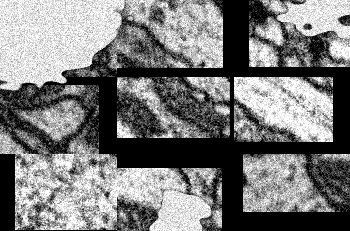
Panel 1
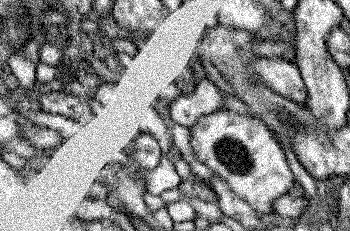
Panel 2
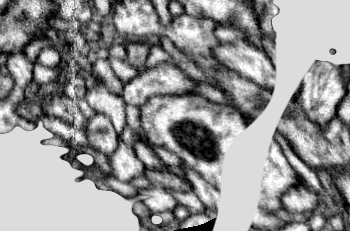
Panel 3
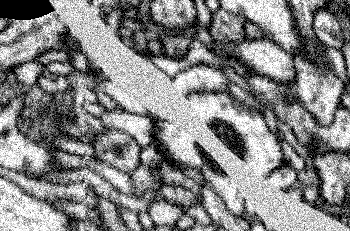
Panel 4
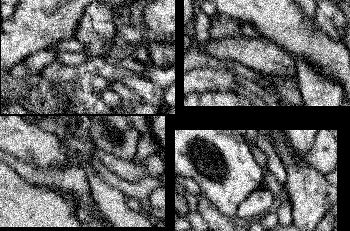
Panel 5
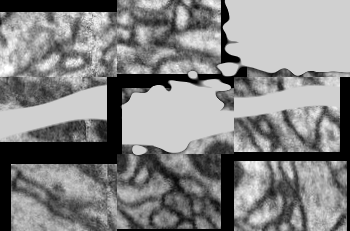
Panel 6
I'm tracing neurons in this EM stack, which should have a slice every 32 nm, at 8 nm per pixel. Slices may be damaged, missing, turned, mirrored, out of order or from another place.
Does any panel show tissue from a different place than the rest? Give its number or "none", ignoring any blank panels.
1

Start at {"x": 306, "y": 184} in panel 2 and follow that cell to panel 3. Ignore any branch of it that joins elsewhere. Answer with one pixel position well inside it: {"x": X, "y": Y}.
{"x": 308, "y": 176}

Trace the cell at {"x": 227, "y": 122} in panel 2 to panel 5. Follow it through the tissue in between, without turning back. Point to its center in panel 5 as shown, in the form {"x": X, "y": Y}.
{"x": 215, "y": 156}

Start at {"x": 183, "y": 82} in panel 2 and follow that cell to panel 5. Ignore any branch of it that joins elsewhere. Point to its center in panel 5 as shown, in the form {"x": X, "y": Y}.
{"x": 162, "y": 54}

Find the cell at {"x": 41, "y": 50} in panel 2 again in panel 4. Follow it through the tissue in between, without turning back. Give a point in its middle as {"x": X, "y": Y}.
{"x": 57, "y": 68}

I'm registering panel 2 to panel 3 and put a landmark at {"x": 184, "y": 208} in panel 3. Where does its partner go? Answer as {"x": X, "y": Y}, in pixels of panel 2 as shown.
{"x": 203, "y": 216}

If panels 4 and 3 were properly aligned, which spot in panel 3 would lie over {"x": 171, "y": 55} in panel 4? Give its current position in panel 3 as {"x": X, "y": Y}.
{"x": 130, "y": 60}

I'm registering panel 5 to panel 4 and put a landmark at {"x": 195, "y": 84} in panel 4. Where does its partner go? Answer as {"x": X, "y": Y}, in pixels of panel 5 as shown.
{"x": 194, "y": 85}

